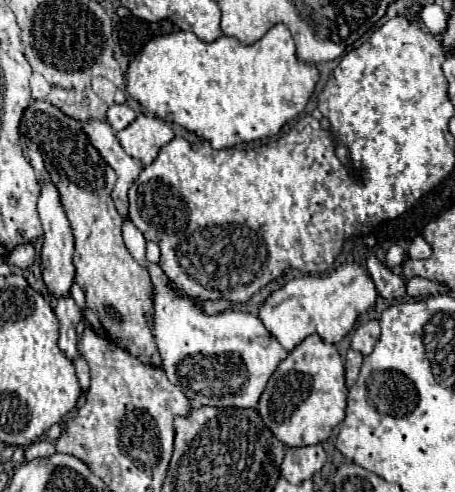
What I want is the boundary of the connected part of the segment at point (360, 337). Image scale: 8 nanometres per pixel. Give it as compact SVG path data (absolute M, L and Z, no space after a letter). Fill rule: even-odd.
M368 320L354 330L352 348L360 350L362 354L370 354L372 346L376 344L376 338L380 338L380 322L378 320Z

